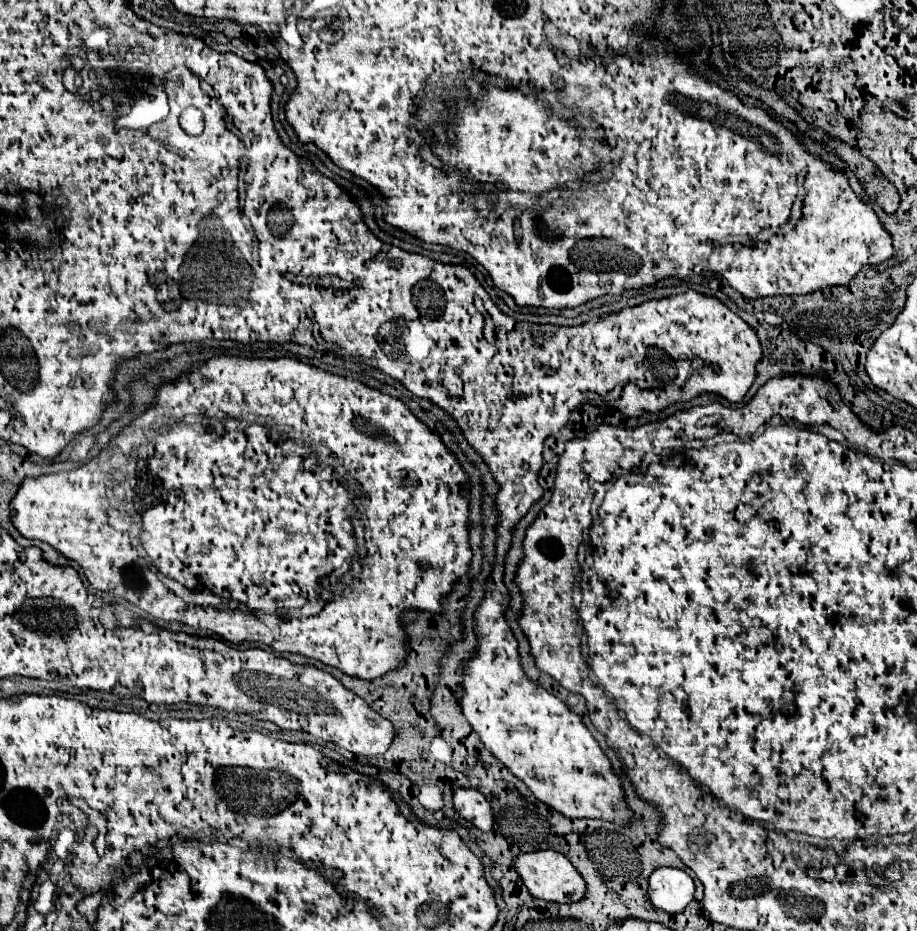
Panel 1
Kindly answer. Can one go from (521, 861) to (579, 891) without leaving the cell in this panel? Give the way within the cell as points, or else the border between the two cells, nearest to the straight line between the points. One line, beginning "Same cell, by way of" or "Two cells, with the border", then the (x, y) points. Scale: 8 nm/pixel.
Same cell, by way of (569, 876)

